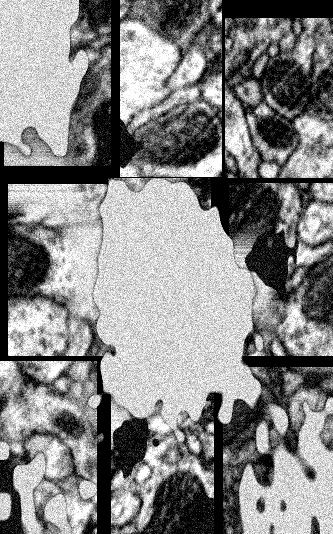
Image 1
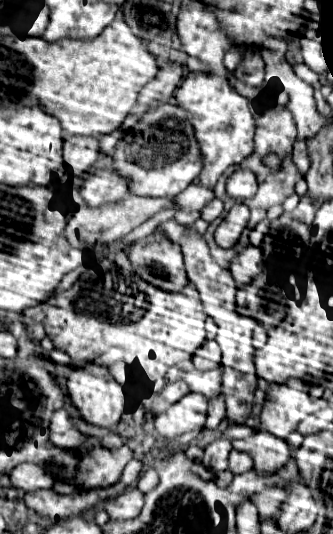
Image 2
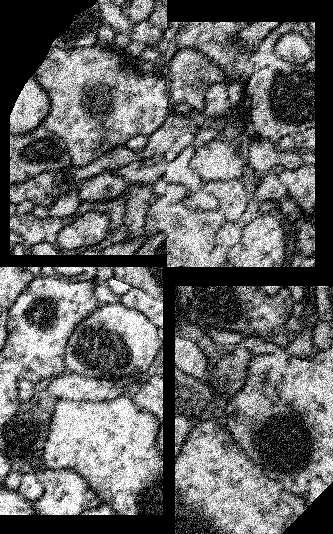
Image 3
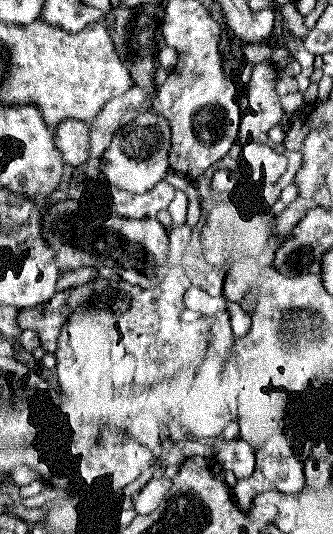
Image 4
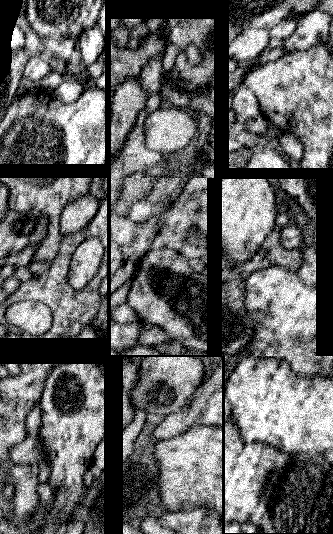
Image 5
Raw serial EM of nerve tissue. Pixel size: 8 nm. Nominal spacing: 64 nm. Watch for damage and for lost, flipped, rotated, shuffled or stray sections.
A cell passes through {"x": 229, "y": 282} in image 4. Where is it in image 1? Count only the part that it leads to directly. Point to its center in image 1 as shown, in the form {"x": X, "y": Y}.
{"x": 250, "y": 93}

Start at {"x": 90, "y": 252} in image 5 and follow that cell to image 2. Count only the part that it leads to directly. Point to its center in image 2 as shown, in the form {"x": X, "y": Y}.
{"x": 227, "y": 235}

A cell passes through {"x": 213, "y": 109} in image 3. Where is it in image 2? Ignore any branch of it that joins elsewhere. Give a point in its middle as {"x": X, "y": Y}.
{"x": 239, "y": 463}

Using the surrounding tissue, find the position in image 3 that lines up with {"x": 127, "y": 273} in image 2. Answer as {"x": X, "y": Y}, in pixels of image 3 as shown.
{"x": 190, "y": 304}

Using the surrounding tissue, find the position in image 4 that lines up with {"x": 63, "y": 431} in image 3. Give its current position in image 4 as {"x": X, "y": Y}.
{"x": 113, "y": 61}

